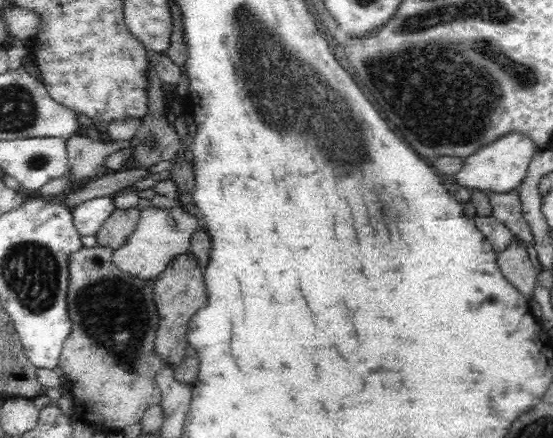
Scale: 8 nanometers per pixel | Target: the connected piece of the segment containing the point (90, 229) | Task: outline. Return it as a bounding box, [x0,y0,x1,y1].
[72,196,114,237]

